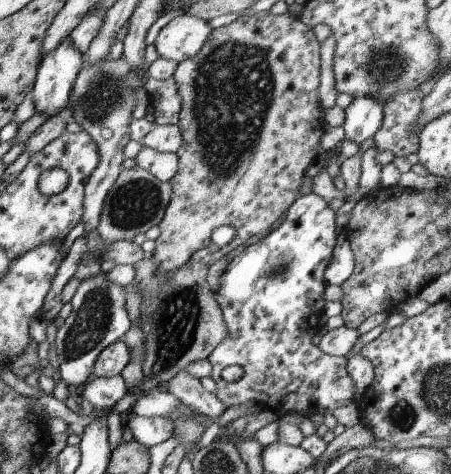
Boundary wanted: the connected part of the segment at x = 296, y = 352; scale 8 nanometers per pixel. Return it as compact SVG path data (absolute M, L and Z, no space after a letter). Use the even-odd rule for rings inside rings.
M309 192L299 198L297 198L287 209L285 218L275 229L271 230L267 235L258 239L254 243L247 245L242 251L235 255L229 263L226 264L225 271L221 274L219 287L214 292L214 298L222 313L223 321L225 322L226 335L225 339L221 343L215 346L215 349L207 355L207 363L211 366L209 376L215 383L215 396L228 408L230 405L239 405L248 401L257 404L261 410L267 409L275 414L279 419L287 413L297 413L304 418L310 418L315 413L330 412L338 407L343 407L347 403L353 400L353 394L355 393L355 387L353 387L353 381L346 372L346 356L330 356L323 353L318 346L311 343L313 335L317 334L319 326L319 317L322 315L323 305L325 300L323 299L323 291L326 283L324 281L323 272L331 261L333 247L335 245L335 213L329 209L327 201L321 199L319 195ZM227 365L239 365L243 369L242 377L235 383L225 382L219 376L221 369L227 367Z

